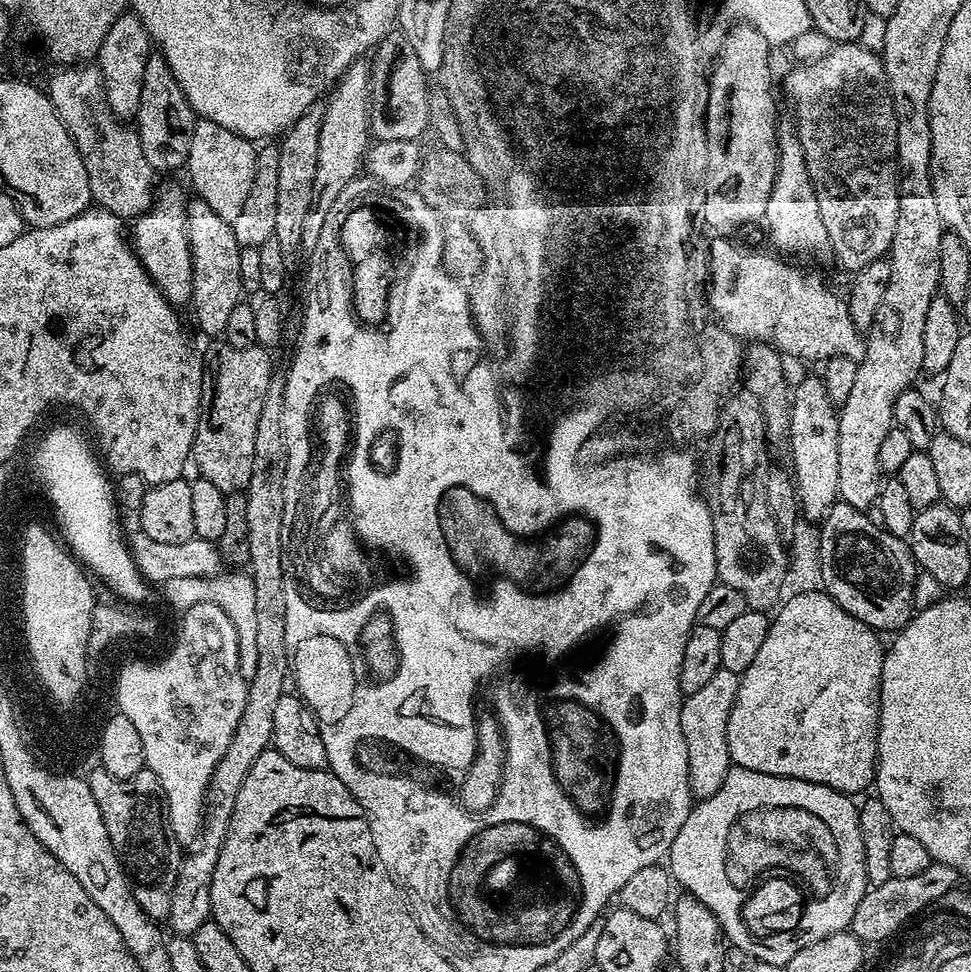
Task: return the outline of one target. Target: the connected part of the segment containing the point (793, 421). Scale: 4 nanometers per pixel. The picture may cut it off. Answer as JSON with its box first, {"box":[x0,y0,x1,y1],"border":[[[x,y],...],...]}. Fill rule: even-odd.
{"box":[787,375,840,521],"border":[[[819,375],[808,376],[800,385],[792,388],[792,413],[790,414],[790,434],[787,445],[792,448],[792,468],[798,497],[798,508],[808,520],[823,521],[828,511],[840,500],[838,490],[838,415],[837,405],[833,404]]]}

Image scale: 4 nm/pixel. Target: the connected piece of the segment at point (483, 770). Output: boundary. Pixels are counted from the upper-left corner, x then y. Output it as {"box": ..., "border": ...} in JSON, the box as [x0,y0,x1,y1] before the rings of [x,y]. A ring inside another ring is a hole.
{"box":[438,750,584,908],"border":[[[482,750],[478,755],[473,756],[470,763],[466,764],[466,770],[456,770],[456,776],[448,776],[446,782],[438,782],[440,796],[444,796],[444,800],[452,800],[452,804],[456,804],[456,808],[460,808],[460,812],[464,812],[464,816],[472,816],[472,820],[476,820],[476,828],[472,828],[472,832],[468,832],[468,840],[464,840],[464,844],[460,844],[460,848],[456,848],[456,856],[452,856],[452,868],[448,868],[448,876],[454,874],[454,870],[460,864],[468,846],[482,832],[492,830],[492,825],[498,828],[498,826],[506,826],[506,824],[522,824],[540,834],[544,856],[534,858],[526,852],[516,852],[516,850],[512,854],[508,854],[500,864],[510,862],[514,866],[514,876],[502,888],[496,888],[490,882],[492,872],[500,864],[496,864],[492,870],[488,870],[484,876],[480,876],[476,892],[482,898],[482,906],[484,908],[584,908],[584,901],[579,893],[578,866],[574,860],[575,856],[568,852],[565,844],[560,844],[559,839],[552,837],[548,830],[540,829],[540,824],[532,824],[532,820],[495,820],[492,823],[492,804],[496,804],[496,800],[500,800],[500,788],[504,788],[504,780],[508,780],[504,752],[494,753]]]}

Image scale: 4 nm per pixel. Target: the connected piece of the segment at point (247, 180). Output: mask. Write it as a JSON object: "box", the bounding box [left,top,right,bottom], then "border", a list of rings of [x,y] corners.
{"box":[186,118,257,222],"border":[[[203,118],[197,119],[194,126],[194,138],[190,141],[190,154],[186,165],[186,173],[192,179],[195,195],[218,218],[232,222],[245,205],[246,194],[254,182],[257,145],[245,138],[226,130],[226,126],[218,126],[218,122],[210,122]]]}

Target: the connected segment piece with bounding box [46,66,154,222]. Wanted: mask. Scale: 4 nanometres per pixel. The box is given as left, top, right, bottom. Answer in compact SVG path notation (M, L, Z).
M60 66L48 80L46 91L48 100L54 106L58 118L72 136L78 154L82 154L82 166L86 166L86 178L90 178L92 204L105 208L125 222L135 221L152 207L154 173L150 162L146 162L146 153L142 151L142 142L138 142L135 127L129 126L112 112L104 93L103 74L96 66Z

